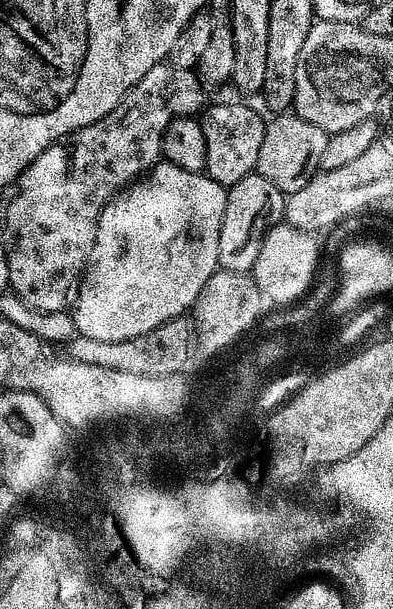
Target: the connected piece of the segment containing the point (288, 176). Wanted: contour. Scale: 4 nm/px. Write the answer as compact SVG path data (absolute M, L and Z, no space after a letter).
M286 112L274 117L265 127L263 152L259 158L257 169L270 187L282 190L285 196L301 190L322 169L321 161L329 150L331 135L323 128L315 128L315 124L307 124L295 112Z

